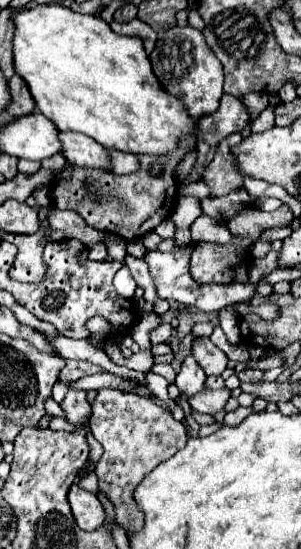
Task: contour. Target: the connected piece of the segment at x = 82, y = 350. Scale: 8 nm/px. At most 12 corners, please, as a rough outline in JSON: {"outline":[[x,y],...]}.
{"outline":[[48,338],[64,358],[90,360],[106,372],[146,384],[142,372],[114,364],[86,340]]}

